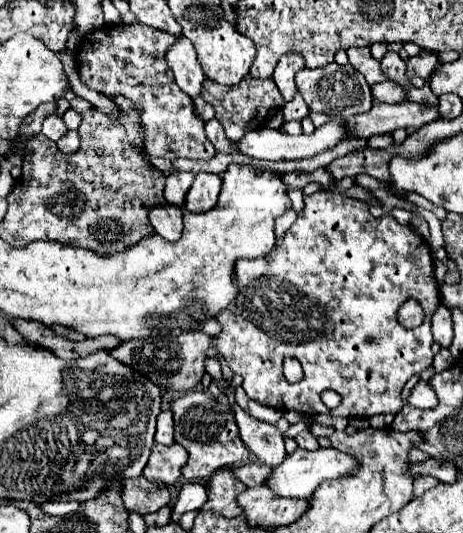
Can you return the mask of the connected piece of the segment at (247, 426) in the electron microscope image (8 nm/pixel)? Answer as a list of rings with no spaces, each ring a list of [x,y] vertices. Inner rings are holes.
[[[235,406],[235,420],[239,426],[241,440],[259,458],[259,462],[275,468],[285,460],[287,452],[283,446],[283,436],[277,430],[277,426],[253,420],[237,406]]]

